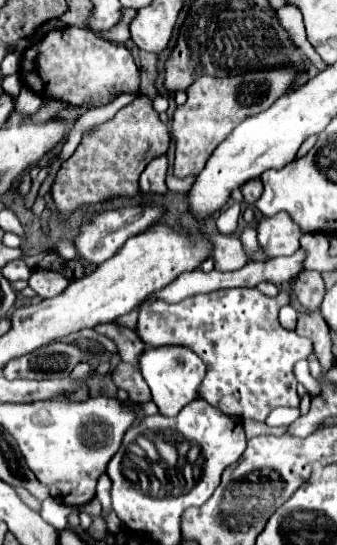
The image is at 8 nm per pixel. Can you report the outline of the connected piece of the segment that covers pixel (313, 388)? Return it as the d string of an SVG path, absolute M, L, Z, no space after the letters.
M303 360L303 362L297 362L297 366L293 368L295 372L295 380L299 382L299 384L303 384L313 396L315 394L319 394L321 392L321 386L315 382L315 378L309 374L309 366L307 366L307 360Z

